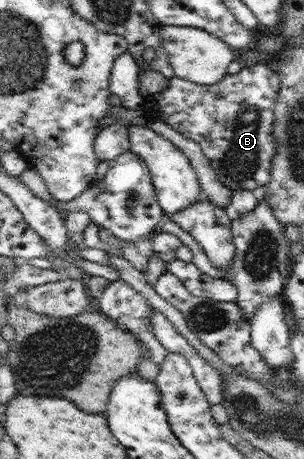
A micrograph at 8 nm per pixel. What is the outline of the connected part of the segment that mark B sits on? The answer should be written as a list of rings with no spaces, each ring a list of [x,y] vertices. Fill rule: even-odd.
[[[262,61],[249,68],[242,67],[236,74],[227,73],[224,79],[209,86],[172,76],[164,91],[152,95],[150,105],[154,103],[154,109],[158,111],[160,120],[201,147],[204,155],[210,160],[216,177],[228,189],[252,191],[260,185],[266,185],[271,178],[271,161],[277,150],[277,143],[273,137],[273,125],[276,123],[274,111],[279,91],[279,75],[267,62]]]

